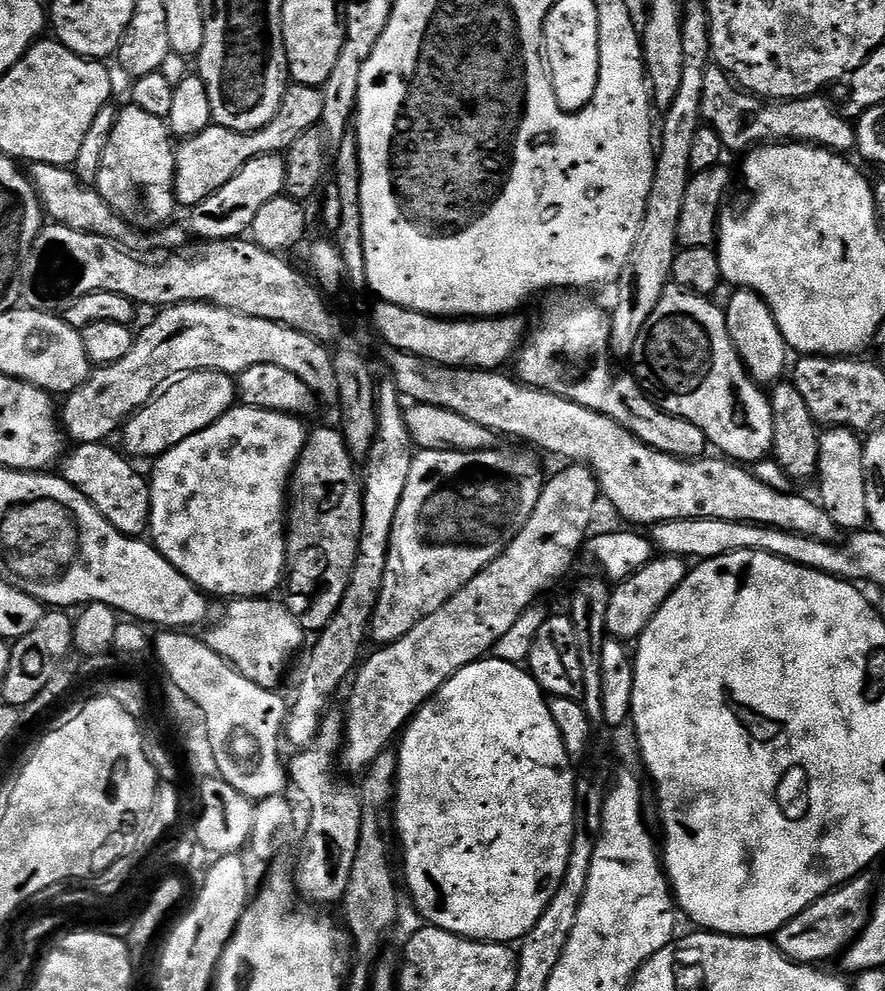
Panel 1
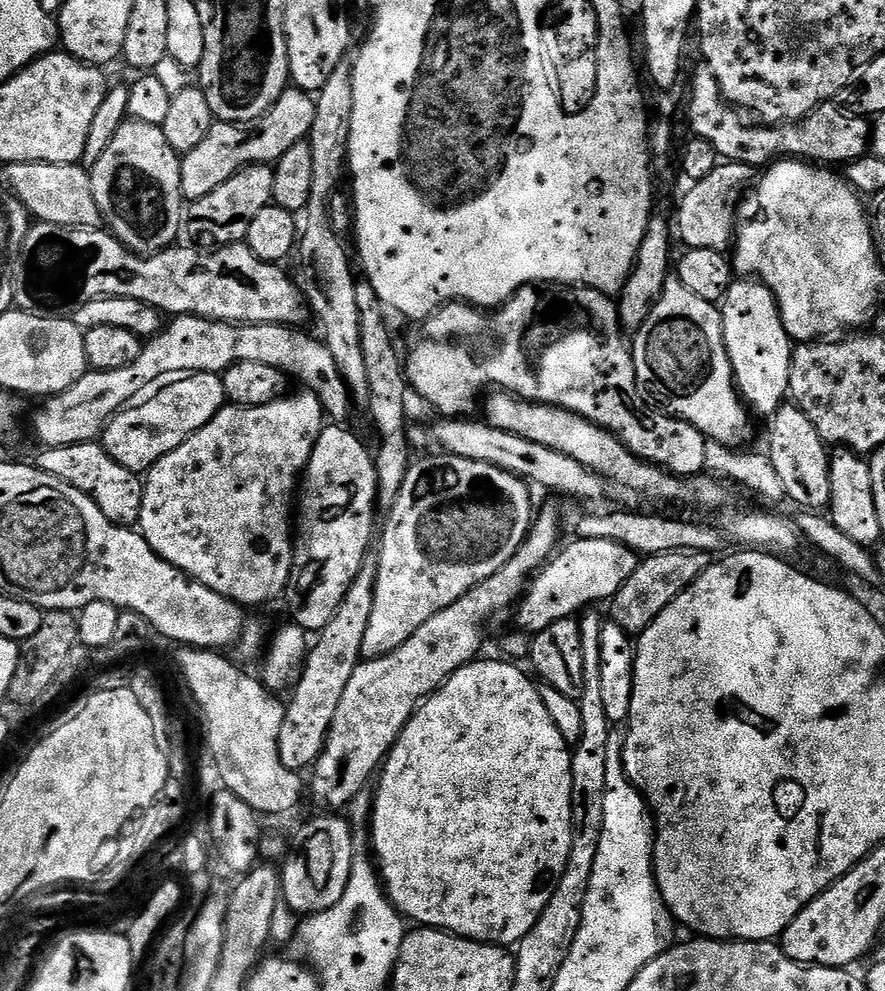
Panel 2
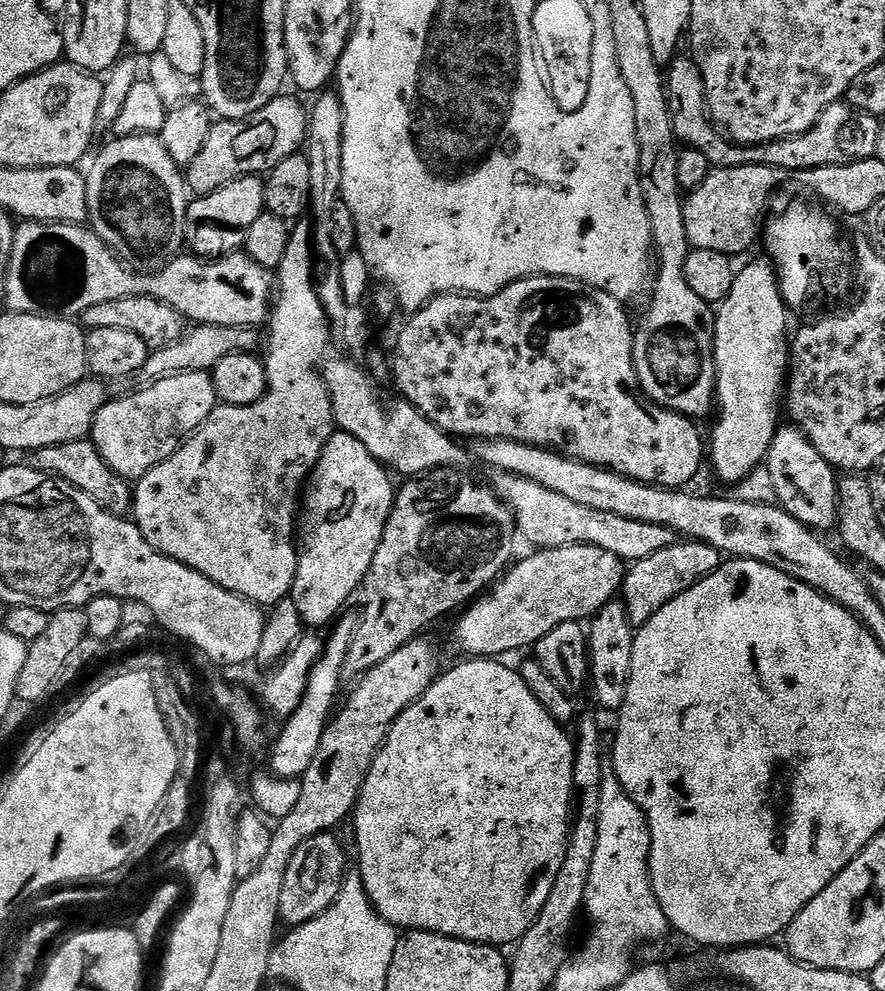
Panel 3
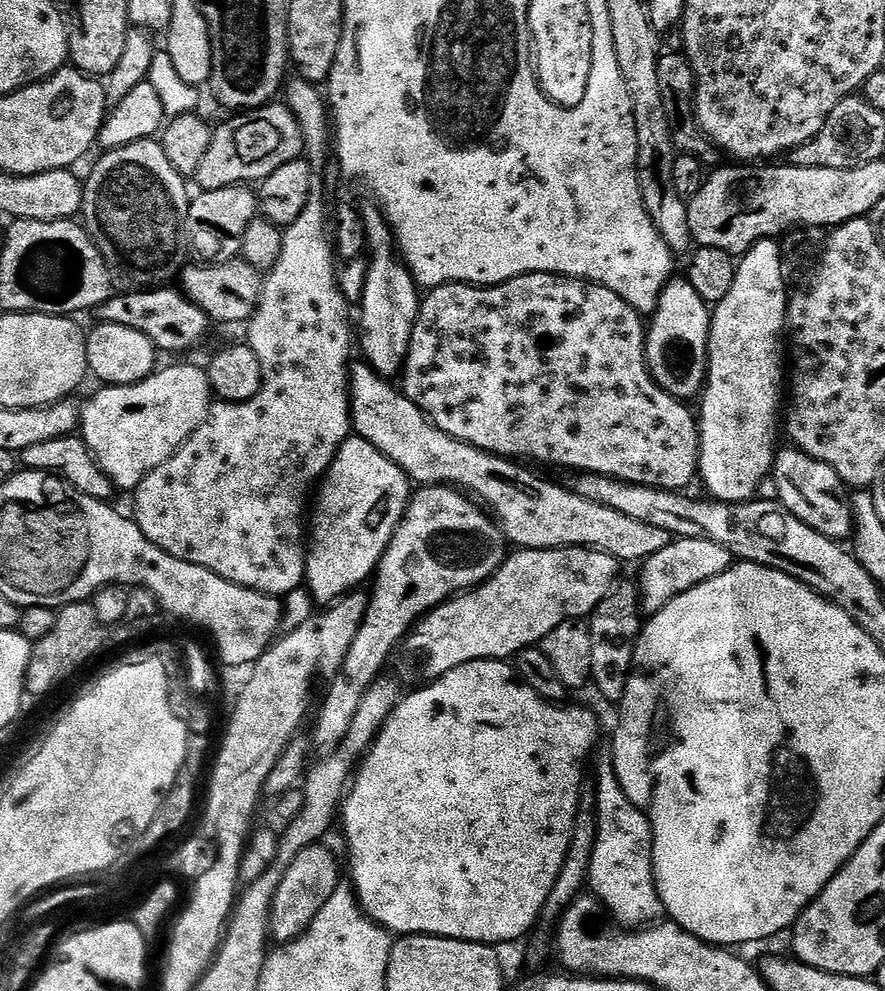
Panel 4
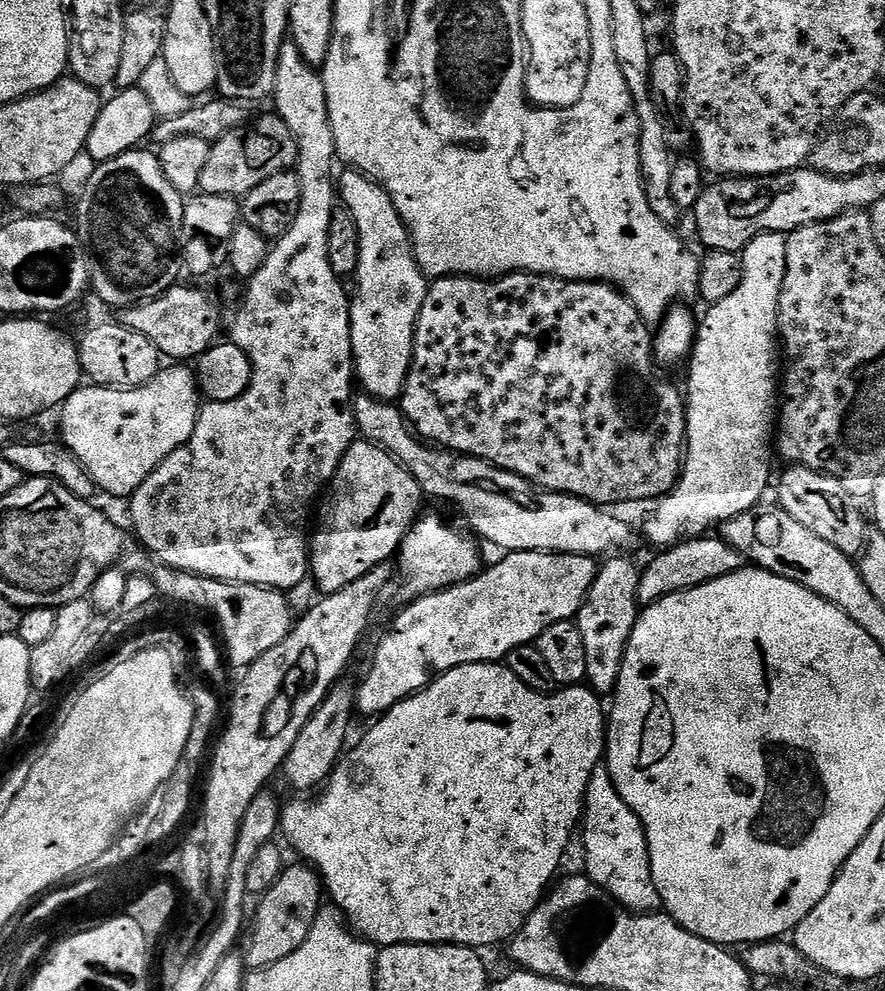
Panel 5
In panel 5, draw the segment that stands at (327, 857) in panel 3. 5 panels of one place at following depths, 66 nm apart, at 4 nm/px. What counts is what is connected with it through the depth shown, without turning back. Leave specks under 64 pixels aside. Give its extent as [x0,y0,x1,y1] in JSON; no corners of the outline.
[244,862,325,969]

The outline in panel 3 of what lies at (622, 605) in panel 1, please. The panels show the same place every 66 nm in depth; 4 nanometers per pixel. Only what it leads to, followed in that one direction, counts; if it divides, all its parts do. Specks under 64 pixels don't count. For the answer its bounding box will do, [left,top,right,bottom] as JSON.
[622,539,722,626]

